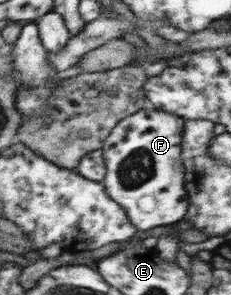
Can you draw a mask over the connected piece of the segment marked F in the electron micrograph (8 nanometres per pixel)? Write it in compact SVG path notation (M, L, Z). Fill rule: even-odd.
M147 106L120 121L101 146L106 166L102 183L138 230L171 225L184 220L188 211L190 201L184 187L186 171L181 157L184 123L183 116Z

